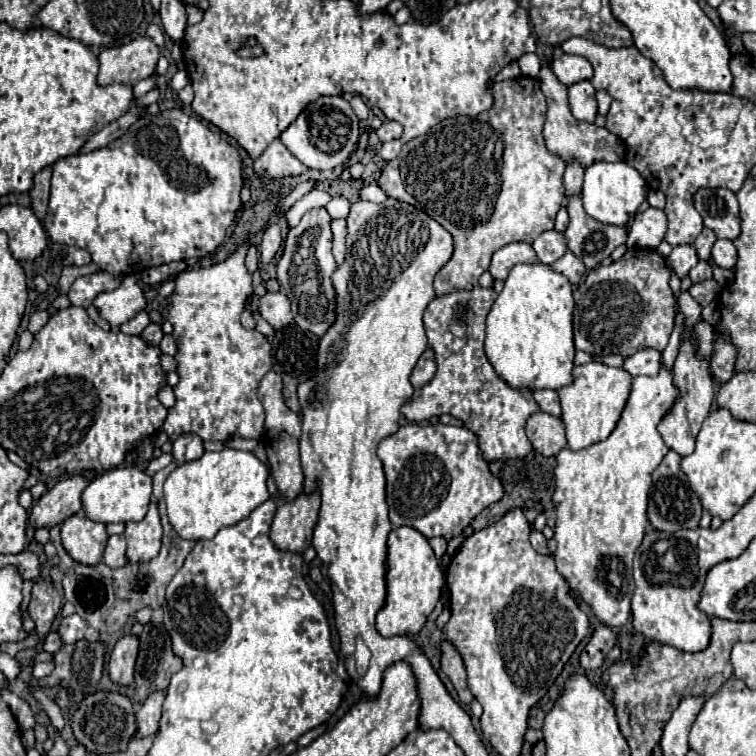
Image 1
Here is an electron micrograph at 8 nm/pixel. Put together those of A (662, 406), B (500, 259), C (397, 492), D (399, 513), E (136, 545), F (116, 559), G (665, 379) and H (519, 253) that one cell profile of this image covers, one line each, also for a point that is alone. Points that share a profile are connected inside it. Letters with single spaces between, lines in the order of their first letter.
A G
B H
C D
E
F

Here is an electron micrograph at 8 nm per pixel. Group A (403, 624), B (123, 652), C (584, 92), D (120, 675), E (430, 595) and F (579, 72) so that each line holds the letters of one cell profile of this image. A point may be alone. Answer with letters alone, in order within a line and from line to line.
A E
B D
C
F

